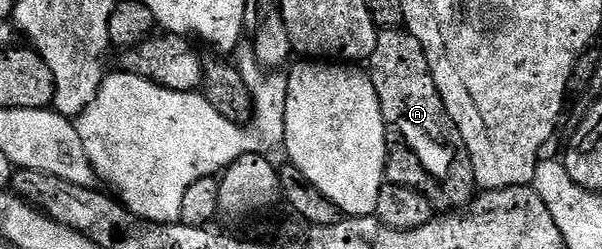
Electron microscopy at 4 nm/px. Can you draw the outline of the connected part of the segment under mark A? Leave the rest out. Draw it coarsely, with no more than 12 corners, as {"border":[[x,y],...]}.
{"border":[[407,30],[378,31],[367,71],[388,183],[437,210],[475,195],[467,146]]}

